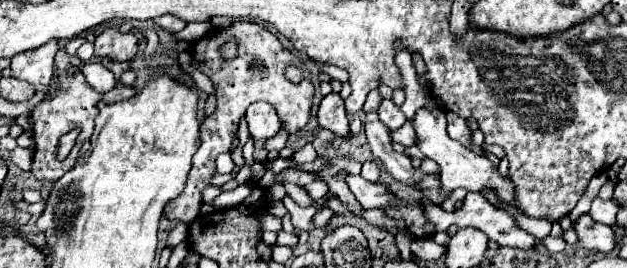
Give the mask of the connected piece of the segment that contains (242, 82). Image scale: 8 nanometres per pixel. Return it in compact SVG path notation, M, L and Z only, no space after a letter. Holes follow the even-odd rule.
M235 21L231 27L215 29L207 37L199 39L193 47L193 65L201 69L207 77L211 77L217 91L217 109L211 115L211 119L205 119L201 123L201 147L193 155L193 165L187 175L183 193L165 205L165 217L183 223L191 223L199 215L201 191L209 185L209 179L215 173L215 159L219 153L229 151L231 141L237 135L239 119L251 103L255 101L271 103L277 109L281 123L287 125L289 133L297 133L307 125L311 117L311 105L315 95L311 81L301 81L299 85L295 85L285 79L283 73L285 67L301 65L301 59L293 55L289 49L285 49L281 41L263 25L253 21ZM231 39L239 41L239 55L235 55L233 61L225 61L219 49Z

